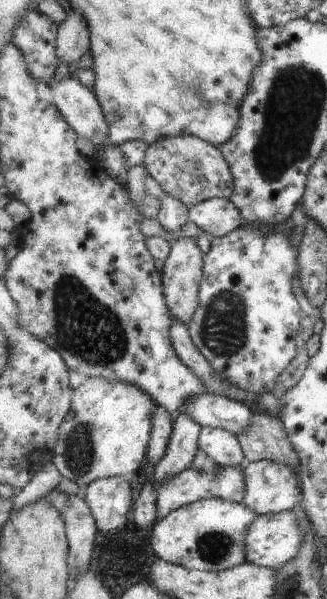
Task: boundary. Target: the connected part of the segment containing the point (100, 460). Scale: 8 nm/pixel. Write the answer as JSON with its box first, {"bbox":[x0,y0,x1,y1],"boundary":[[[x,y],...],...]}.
{"bbox":[53,377,156,488],"boundary":[[[85,377],[82,384],[74,390],[73,407],[70,408],[69,415],[66,416],[59,429],[57,452],[53,461],[56,469],[63,477],[74,481],[78,486],[84,485],[87,488],[90,484],[103,477],[129,477],[131,474],[138,472],[149,453],[149,445],[153,436],[153,413],[155,412],[156,405],[156,401],[153,400],[153,397],[147,391],[128,381],[110,381],[104,377]]]}

